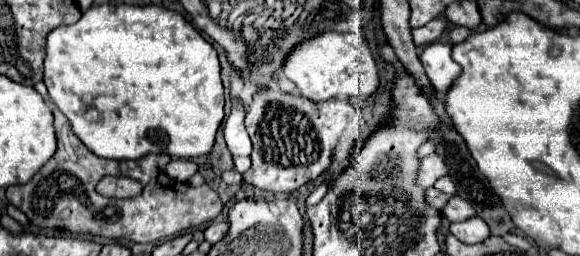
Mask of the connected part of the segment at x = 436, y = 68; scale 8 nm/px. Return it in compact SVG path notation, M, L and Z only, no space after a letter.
M437 41L427 45L421 53L421 63L437 93L447 93L453 81L461 75L461 67L451 57L449 43Z

